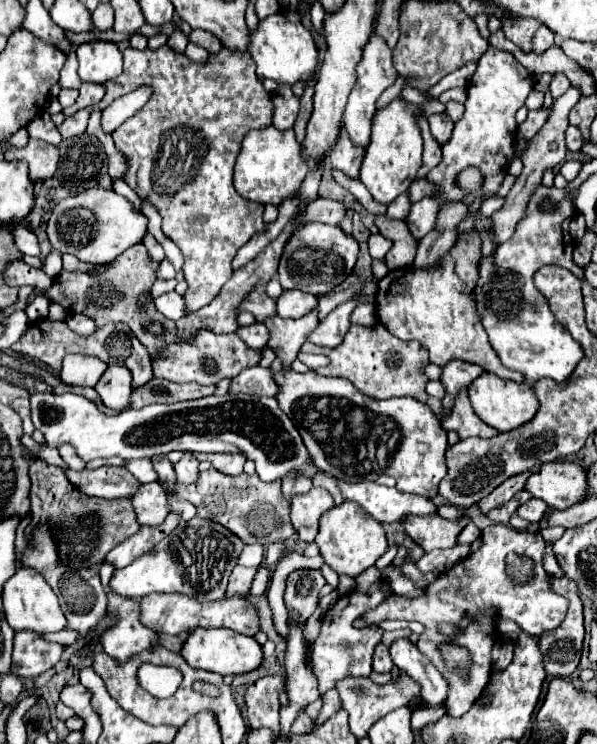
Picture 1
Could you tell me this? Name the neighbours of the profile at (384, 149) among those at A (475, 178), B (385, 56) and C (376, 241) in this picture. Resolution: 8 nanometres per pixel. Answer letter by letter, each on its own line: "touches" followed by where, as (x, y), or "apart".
A: apart
B: touches (371, 129)
C: apart

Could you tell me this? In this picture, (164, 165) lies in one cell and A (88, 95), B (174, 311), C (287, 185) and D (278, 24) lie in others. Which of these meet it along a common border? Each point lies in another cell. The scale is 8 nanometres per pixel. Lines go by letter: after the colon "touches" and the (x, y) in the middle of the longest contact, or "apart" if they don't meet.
A: touches (102, 97)
B: touches (184, 304)
C: touches (235, 164)
D: touches (254, 63)

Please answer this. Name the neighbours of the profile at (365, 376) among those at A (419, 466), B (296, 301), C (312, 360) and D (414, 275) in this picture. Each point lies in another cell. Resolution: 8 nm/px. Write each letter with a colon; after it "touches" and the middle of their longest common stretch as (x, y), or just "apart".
A: touches (368, 395)
B: apart
C: touches (320, 354)
D: touches (405, 340)

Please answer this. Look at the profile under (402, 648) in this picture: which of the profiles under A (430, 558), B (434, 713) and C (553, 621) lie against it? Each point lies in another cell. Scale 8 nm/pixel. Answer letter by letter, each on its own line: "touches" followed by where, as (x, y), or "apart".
A: apart
B: touches (432, 705)
C: touches (438, 668)

